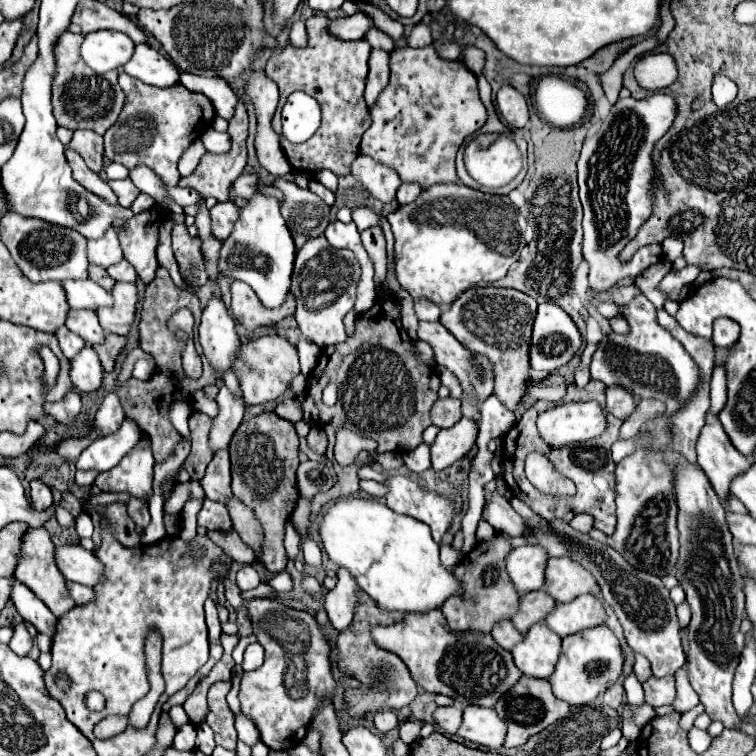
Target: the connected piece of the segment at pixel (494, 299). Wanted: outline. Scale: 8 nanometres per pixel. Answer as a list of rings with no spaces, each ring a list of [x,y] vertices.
[[[474,287],[464,291],[448,311],[440,315],[444,327],[472,353],[482,353],[490,359],[496,369],[496,389],[494,395],[510,411],[516,411],[526,395],[530,381],[528,365],[528,339],[532,335],[532,319],[536,317],[538,303],[516,291],[498,287]]]

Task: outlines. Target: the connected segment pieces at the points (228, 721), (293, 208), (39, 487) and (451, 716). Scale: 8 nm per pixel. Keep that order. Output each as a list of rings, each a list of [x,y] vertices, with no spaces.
[[[220,681],[214,683],[208,691],[208,715],[206,723],[214,731],[216,745],[222,745],[226,749],[236,749],[236,729],[234,729],[234,713],[230,711],[226,703],[226,695],[230,691],[232,683]]]
[[[274,179],[274,187],[284,193],[284,199],[280,201],[280,211],[298,249],[308,239],[324,233],[324,229],[328,227],[330,207],[324,205],[318,195],[286,179]]]
[[[32,481],[32,507],[34,509],[48,509],[52,507],[52,491],[44,481]]]
[[[438,707],[434,711],[434,721],[444,729],[444,733],[454,735],[462,723],[462,707]]]

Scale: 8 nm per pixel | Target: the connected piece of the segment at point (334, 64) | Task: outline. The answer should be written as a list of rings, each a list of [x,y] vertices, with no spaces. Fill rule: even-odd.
[[[326,15],[310,17],[306,21],[308,45],[304,49],[294,49],[290,45],[290,47],[284,47],[282,51],[272,53],[266,65],[266,75],[270,79],[276,79],[276,85],[280,87],[280,103],[274,113],[272,127],[276,133],[282,133],[280,111],[290,93],[294,91],[310,93],[314,99],[318,99],[322,109],[322,123],[318,131],[306,143],[294,145],[282,137],[280,145],[294,171],[316,173],[322,169],[330,169],[336,175],[348,175],[350,165],[358,155],[362,133],[372,123],[370,109],[364,101],[364,83],[368,75],[368,57],[372,47],[368,45],[366,39],[344,41],[344,39],[332,37],[328,31],[328,23],[330,19]]]

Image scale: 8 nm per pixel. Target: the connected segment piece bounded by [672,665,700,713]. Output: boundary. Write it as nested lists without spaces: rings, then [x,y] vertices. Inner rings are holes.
[[[682,665],[682,667],[676,671],[674,677],[676,677],[676,689],[678,689],[678,695],[676,695],[676,701],[672,703],[672,707],[674,707],[678,713],[690,711],[690,709],[696,707],[700,701],[698,701],[696,691],[694,691],[692,685],[690,685],[686,665]]]

